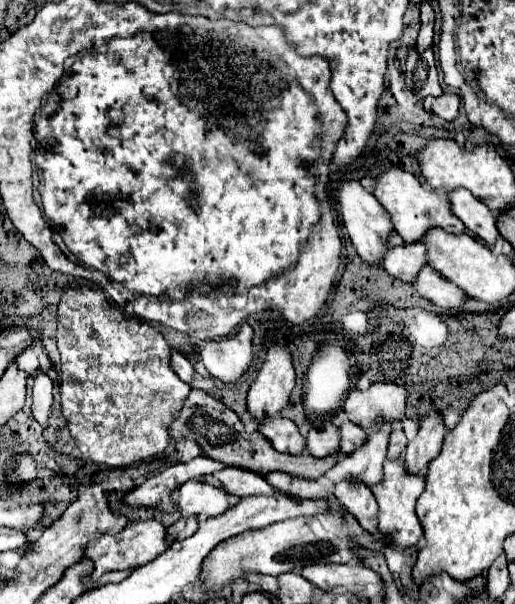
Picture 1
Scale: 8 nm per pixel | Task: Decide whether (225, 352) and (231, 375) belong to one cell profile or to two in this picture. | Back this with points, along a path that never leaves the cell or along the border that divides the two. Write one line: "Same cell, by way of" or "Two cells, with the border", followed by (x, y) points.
Same cell, by way of (228, 364)

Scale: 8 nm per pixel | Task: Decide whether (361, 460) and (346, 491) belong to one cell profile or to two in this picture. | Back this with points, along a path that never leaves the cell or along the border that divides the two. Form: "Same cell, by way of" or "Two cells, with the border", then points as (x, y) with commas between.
Two cells, with the border (333, 486), (335, 484), (341, 483), (344, 479), (354, 478), (355, 480), (358, 480), (360, 483), (366, 485), (367, 488), (371, 488)

